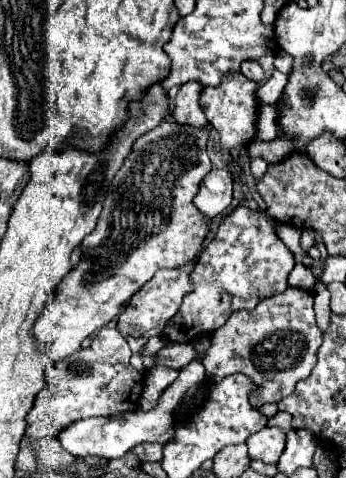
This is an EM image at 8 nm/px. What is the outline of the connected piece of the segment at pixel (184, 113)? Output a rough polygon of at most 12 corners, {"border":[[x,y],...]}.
{"border":[[185,82],[175,98],[173,118],[177,124],[207,128],[201,110],[203,86]]}

